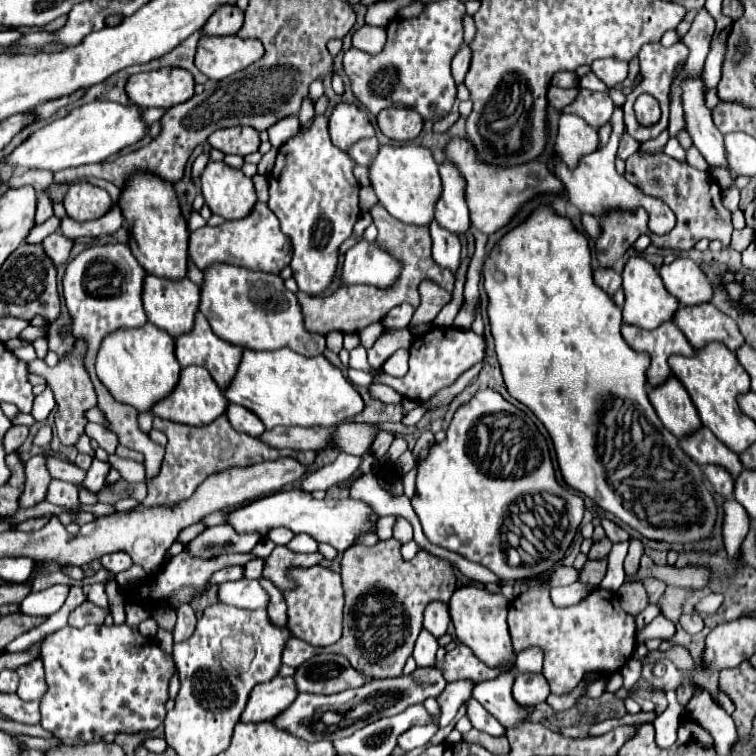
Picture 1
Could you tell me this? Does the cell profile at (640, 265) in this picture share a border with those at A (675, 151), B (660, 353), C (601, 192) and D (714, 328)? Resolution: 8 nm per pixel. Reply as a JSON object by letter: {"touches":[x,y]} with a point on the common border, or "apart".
{"A":"apart","B":{"touches":[646,329]},"C":"apart","D":{"touches":[676,313]}}

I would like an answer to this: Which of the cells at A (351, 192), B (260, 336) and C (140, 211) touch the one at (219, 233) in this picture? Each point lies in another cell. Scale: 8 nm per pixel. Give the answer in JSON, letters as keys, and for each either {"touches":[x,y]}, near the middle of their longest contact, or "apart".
{"A":{"touches":[282,231]},"B":{"touches":[241,266]},"C":{"touches":[189,246]}}

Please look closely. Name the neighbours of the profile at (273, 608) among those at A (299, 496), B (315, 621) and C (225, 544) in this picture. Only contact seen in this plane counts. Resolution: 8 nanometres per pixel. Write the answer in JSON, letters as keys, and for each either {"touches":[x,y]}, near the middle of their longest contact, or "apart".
{"A":"apart","B":{"touches":[286,607]},"C":"apart"}

